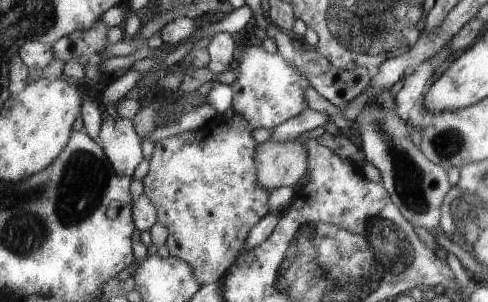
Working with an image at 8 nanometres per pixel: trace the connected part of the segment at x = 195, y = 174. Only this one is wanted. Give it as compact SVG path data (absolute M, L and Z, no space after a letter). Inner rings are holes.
M229 108L226 112L217 113L211 123L206 123L203 127L193 131L183 131L177 135L167 137L158 141L154 146L153 156L150 160L150 169L143 178L144 194L156 205L157 217L160 223L165 224L169 230L169 239L166 244L169 249L170 256L176 257L181 261L186 261L192 265L197 284L203 286L215 283L222 279L227 270L237 261L237 258L243 252L243 246L253 228L263 219L269 212L268 198L270 198L270 189L261 187L257 179L257 148L259 143L254 138L254 127L252 123L243 117L236 109Z

